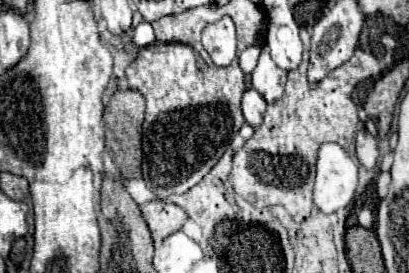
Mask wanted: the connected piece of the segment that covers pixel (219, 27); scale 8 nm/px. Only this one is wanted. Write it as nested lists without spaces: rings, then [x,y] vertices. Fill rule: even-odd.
[[[223,17],[219,23],[205,27],[203,47],[207,49],[215,65],[229,65],[237,55],[233,21],[229,17]]]

